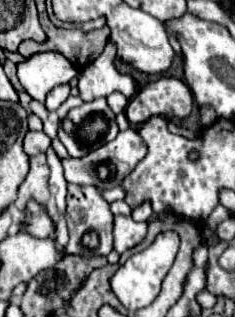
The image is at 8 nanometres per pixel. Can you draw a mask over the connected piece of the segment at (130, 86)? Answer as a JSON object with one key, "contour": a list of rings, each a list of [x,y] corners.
{"contour":[[[109,42],[103,54],[81,72],[77,88],[79,96],[85,102],[109,96],[111,92],[121,92],[127,98],[131,98],[137,92],[135,80],[127,74],[119,74],[113,66],[113,58],[115,58],[115,46],[113,42]]]}

